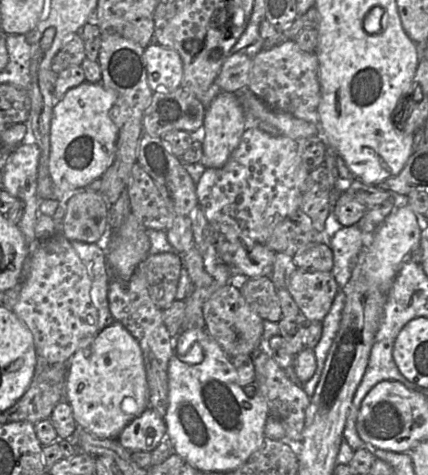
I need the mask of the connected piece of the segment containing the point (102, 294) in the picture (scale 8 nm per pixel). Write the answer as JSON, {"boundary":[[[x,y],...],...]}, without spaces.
{"boundary":[[[71,241],[78,256],[85,265],[91,280],[91,299],[98,311],[98,328],[102,331],[115,321],[108,302],[108,265],[106,251],[98,243]]]}

